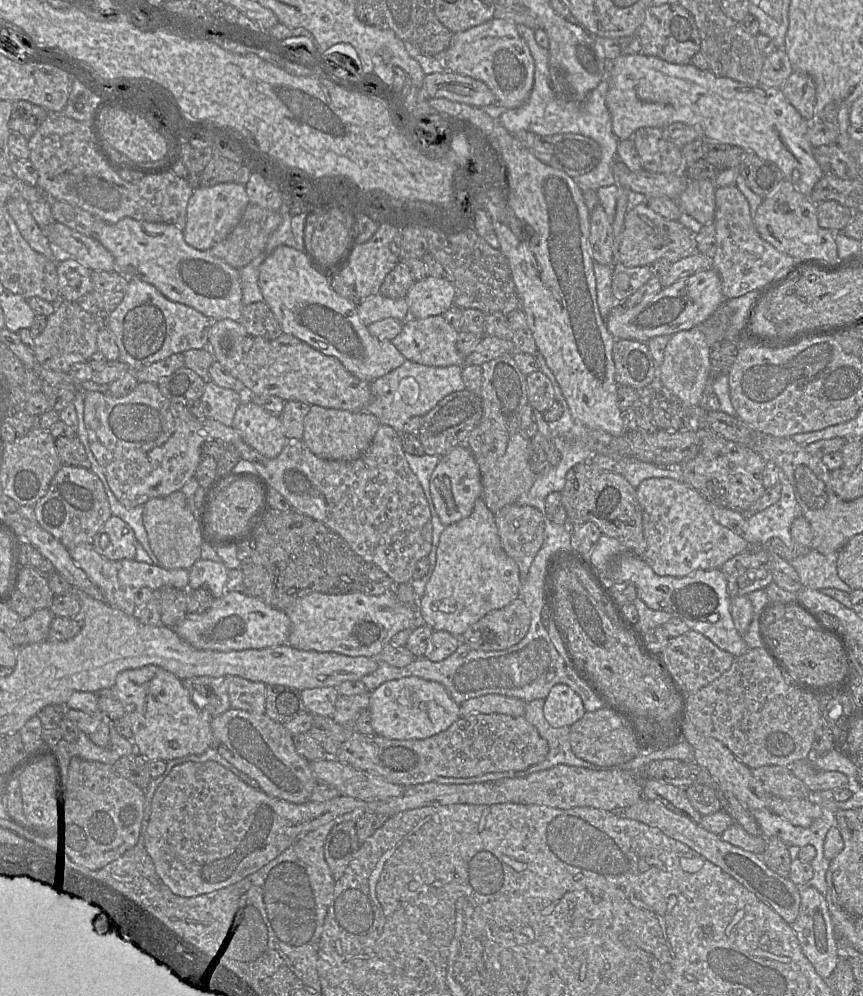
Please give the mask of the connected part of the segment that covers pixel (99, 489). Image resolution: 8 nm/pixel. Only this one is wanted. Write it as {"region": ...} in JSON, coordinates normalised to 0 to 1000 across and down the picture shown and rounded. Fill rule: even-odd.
{"region":[[[72,467],[61,479],[54,495],[39,508],[43,525],[79,552],[104,545],[130,517],[117,482],[105,471]]]}

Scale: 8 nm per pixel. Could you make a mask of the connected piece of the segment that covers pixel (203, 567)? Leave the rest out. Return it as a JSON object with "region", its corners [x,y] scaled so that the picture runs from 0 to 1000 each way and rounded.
{"region":[[[231,561],[218,573],[218,591],[239,590],[249,601],[256,600],[262,595],[264,570],[258,564]]]}

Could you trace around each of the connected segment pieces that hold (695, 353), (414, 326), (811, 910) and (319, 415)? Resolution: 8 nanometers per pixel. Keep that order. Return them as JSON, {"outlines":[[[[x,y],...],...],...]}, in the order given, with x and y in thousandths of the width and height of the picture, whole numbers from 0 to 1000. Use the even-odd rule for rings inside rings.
{"outlines":[[[[805,327],[778,336],[769,351],[768,363],[762,368],[762,378],[772,395],[783,400],[793,409],[804,410],[816,393],[822,368],[823,347],[813,327]]],[[[513,316],[490,320],[474,318],[467,323],[465,333],[453,343],[475,363],[503,368],[528,366],[535,369],[539,366],[539,357],[528,348],[531,334],[532,332],[525,329]]],[[[926,890],[928,909],[922,924],[915,928],[935,963],[941,967],[947,978],[958,983],[966,975],[972,964],[970,939],[955,899],[940,890]]],[[[360,407],[352,421],[350,442],[360,454],[372,461],[407,463],[425,453],[440,427],[438,420],[424,413],[407,414]]]]}

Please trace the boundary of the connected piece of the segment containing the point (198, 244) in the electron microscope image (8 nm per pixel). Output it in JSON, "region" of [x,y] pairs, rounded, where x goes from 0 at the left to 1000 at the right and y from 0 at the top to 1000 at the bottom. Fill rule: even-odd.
{"region":[[[276,183],[226,189],[218,203],[216,227],[212,231],[216,244],[229,251],[243,251],[269,233],[289,204],[284,186]]]}

